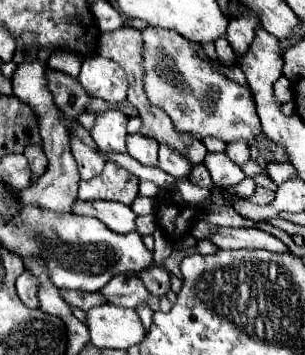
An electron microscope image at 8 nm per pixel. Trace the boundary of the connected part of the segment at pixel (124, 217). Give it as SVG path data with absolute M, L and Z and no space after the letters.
M76 200L72 206L72 214L98 218L112 232L118 232L118 234L126 234L126 232L136 230L136 226L134 226L136 214L130 210L130 206L124 206L120 202L108 202L108 200L80 202L80 200Z

